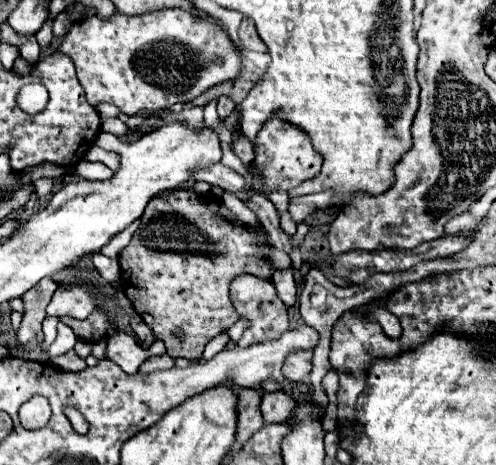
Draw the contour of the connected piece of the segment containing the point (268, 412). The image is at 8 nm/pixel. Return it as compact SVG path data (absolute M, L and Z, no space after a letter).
M264 392L260 408L266 422L284 422L292 412L292 398L284 392Z

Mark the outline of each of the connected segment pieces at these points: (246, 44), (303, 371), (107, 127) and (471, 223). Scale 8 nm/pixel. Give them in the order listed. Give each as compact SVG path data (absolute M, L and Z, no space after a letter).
M244 18L242 24L240 24L240 30L238 30L238 36L240 36L240 46L244 50L254 50L254 52L266 52L266 44L260 40L254 24L250 18Z
M310 350L308 352L296 352L296 354L288 356L288 360L284 362L284 368L282 368L284 376L288 380L296 380L296 382L308 380L310 370L312 370L312 352Z
M108 118L103 120L100 130L103 132L112 133L115 136L122 137L129 133L129 129L124 122L118 118Z
M464 212L452 220L446 222L446 228L444 228L444 234L460 234L460 232L468 232L468 230L474 230L478 226L478 220L470 214L470 212Z

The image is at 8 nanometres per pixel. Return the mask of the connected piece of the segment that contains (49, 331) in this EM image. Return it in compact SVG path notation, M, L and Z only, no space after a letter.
M46 317L42 323L44 333L44 343L41 345L42 350L47 351L49 346L54 342L54 325L60 321L57 317Z

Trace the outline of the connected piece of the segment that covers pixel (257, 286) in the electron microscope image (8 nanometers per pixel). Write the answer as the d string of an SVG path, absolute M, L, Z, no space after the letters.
M240 274L230 284L230 300L238 312L240 318L246 318L250 326L244 330L242 338L238 340L240 348L264 342L264 340L276 340L288 330L288 314L284 302L276 296L276 288L268 280L260 280L252 274Z

